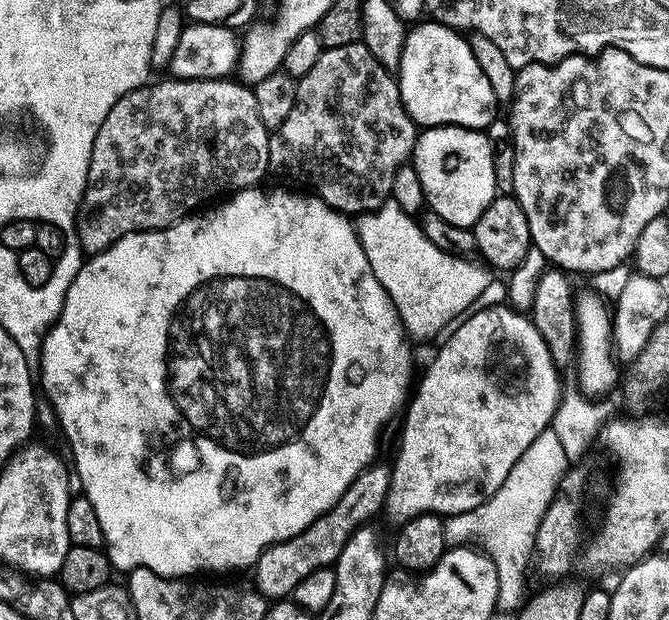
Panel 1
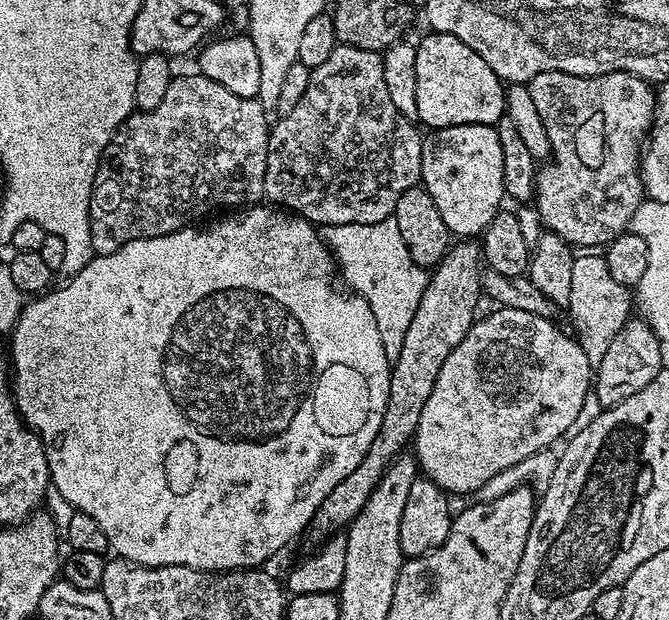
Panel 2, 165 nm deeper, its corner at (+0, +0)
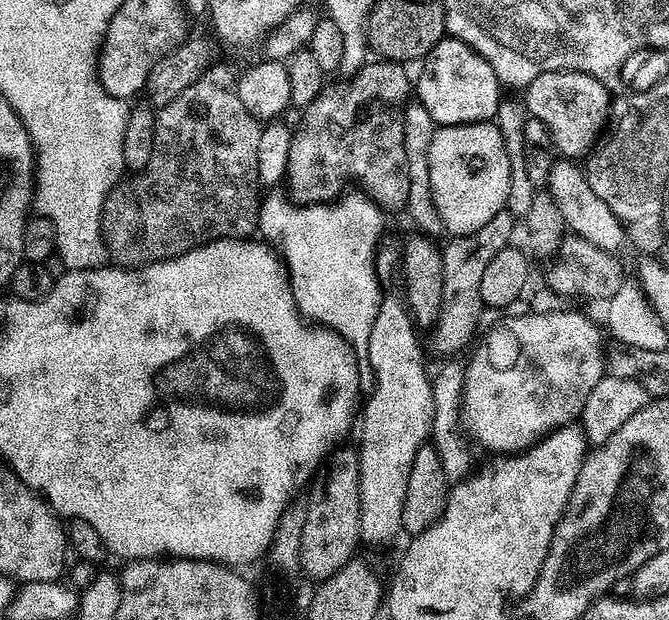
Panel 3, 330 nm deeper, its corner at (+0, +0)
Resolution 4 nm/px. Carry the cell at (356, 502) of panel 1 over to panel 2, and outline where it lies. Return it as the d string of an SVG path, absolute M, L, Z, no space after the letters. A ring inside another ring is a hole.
M456 242L449 247L440 263L431 269L422 302L418 302L418 310L414 310L414 319L410 321L410 330L406 330L406 338L402 341L402 351L390 364L390 390L386 410L382 414L382 426L374 442L370 442L366 458L362 458L362 462L358 462L358 466L354 466L354 470L350 470L350 474L334 486L334 490L330 490L322 506L318 506L310 525L310 532L314 535L327 538L347 529L366 504L366 498L374 492L374 486L378 486L382 474L405 451L404 443L415 437L418 418L422 418L422 406L426 406L426 398L430 398L430 390L434 390L442 362L450 358L450 350L454 350L454 346L458 346L458 342L462 342L472 329L474 306L481 296L481 268L481 245Z

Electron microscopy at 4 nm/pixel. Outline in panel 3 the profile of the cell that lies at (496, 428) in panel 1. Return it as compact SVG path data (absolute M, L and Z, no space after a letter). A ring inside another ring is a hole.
M553 310L540 315L527 314L528 316L508 316L501 324L496 324L484 336L480 345L477 343L476 357L469 364L466 364L464 371L464 394L463 403L459 408L459 419L462 421L462 428L469 436L472 435L484 448L489 448L496 454L519 454L532 445L544 439L550 432L556 429L571 425L581 415L583 404L587 396L598 385L600 379L606 375L606 360L602 355L602 344L600 348L600 332L580 312L559 312Z

